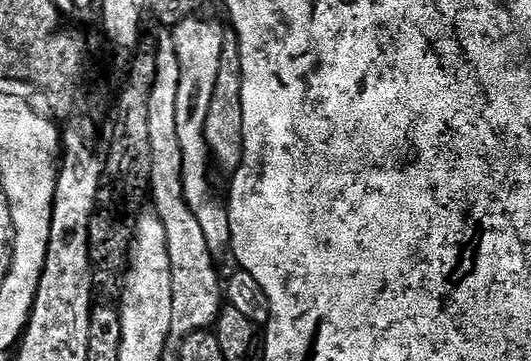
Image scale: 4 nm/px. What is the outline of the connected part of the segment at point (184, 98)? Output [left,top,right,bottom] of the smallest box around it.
[170,16,231,256]

